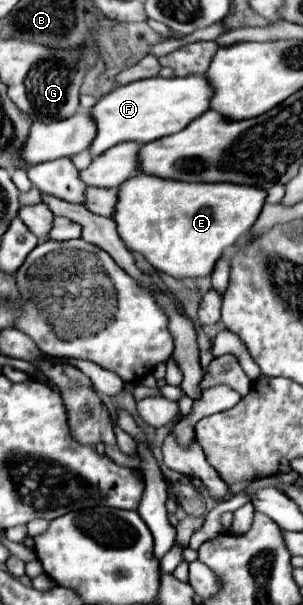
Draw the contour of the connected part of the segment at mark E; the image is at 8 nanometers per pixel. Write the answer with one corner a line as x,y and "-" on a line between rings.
138,173
118,187
114,223
126,249
140,253
158,273
176,279
206,277
214,263
258,219
266,191
230,183
182,183

